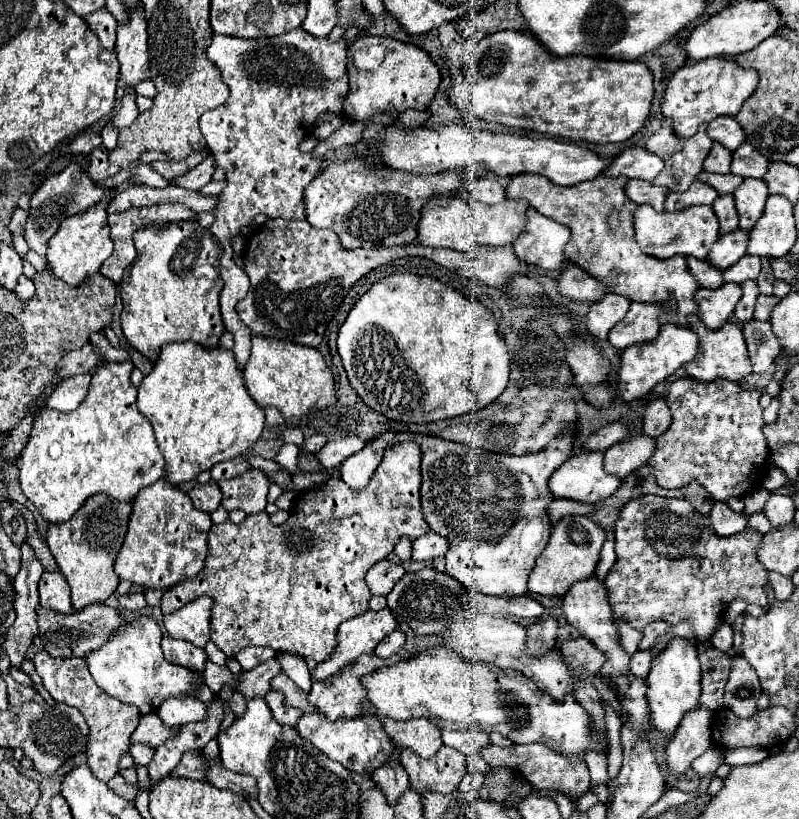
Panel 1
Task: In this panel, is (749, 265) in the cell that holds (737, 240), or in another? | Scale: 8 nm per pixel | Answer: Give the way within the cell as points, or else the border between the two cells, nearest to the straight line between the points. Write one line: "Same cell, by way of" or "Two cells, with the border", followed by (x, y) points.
Two cells, with the border (723, 272), (724, 269), (728, 269), (728, 267), (731, 267), (732, 265), (734, 265), (734, 263), (737, 263), (745, 254), (747, 254)

